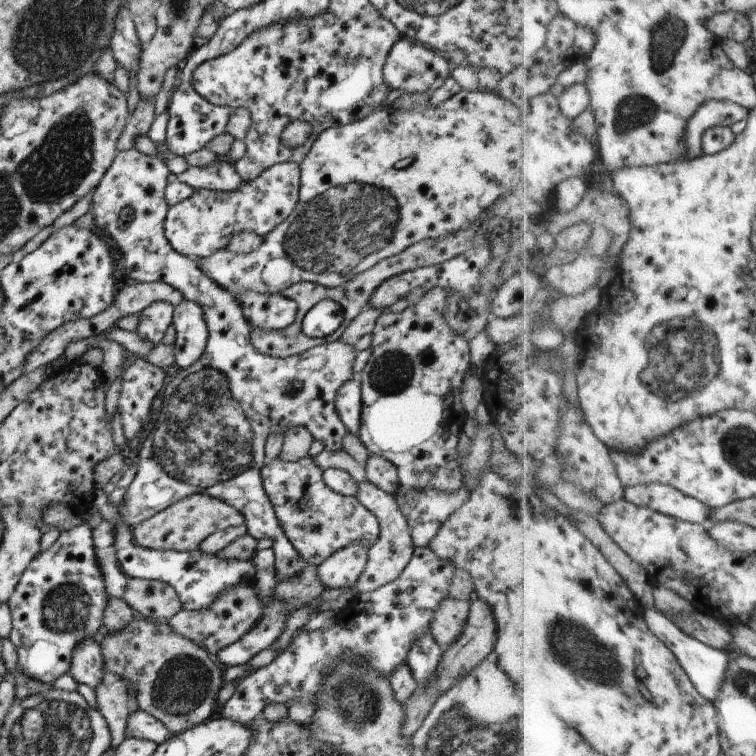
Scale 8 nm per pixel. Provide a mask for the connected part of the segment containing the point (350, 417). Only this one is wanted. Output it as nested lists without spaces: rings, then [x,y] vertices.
[[[356,376],[341,387],[335,399],[336,411],[347,432],[356,436],[361,426],[361,392],[362,383]]]

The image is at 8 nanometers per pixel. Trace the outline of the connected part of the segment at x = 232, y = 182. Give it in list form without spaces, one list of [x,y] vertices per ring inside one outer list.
[[[219,158],[214,164],[206,167],[190,165],[177,176],[177,180],[188,184],[194,190],[210,189],[220,192],[238,190],[243,182],[229,158]]]

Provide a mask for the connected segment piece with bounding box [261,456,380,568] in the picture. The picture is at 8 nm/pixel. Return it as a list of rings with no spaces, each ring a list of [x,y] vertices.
[[[309,456],[295,462],[267,460],[261,469],[266,495],[286,537],[297,554],[316,568],[349,545],[363,543],[369,550],[380,535],[378,518],[358,498],[334,493],[323,482],[323,472]]]

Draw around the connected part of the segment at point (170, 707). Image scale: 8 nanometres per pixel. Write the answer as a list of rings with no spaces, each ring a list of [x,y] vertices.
[[[135,615],[125,630],[107,634],[100,646],[105,672],[118,673],[128,684],[134,685],[139,709],[161,721],[171,735],[184,733],[196,724],[208,721],[218,711],[218,694],[225,684],[225,669],[202,646],[176,633],[168,622],[148,621]]]

